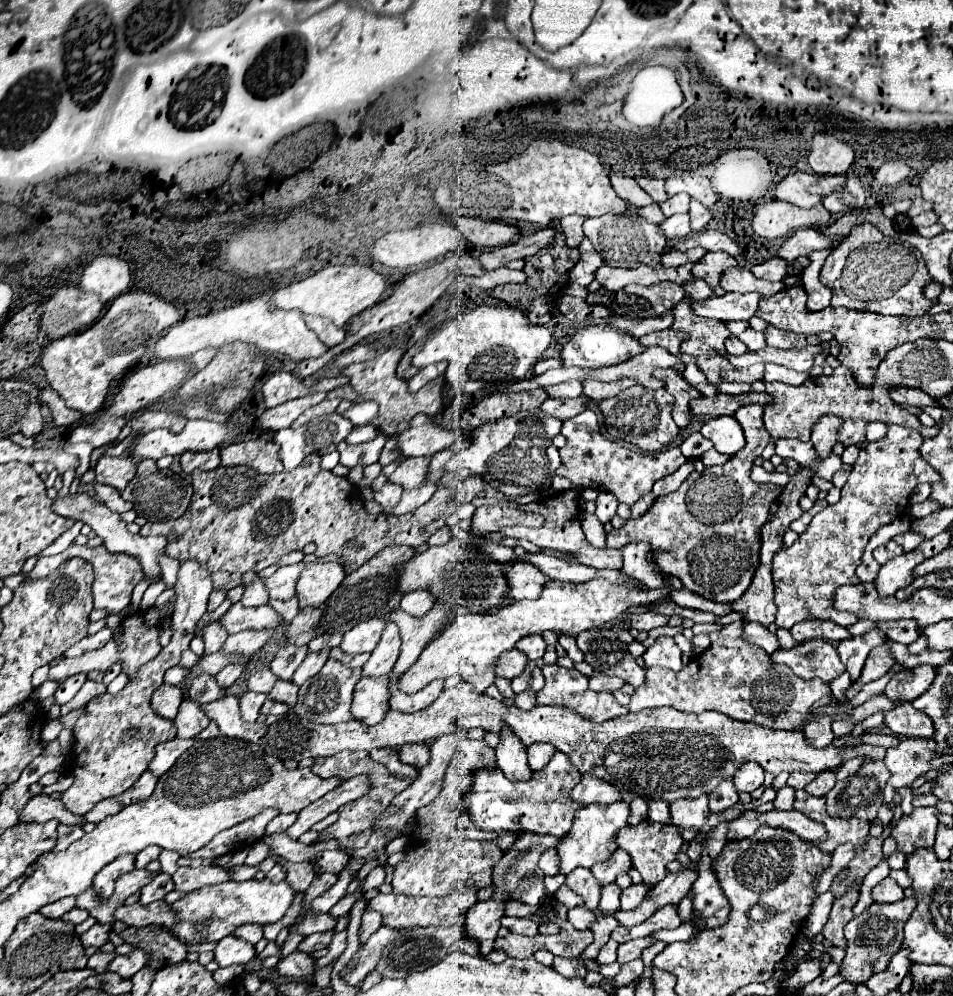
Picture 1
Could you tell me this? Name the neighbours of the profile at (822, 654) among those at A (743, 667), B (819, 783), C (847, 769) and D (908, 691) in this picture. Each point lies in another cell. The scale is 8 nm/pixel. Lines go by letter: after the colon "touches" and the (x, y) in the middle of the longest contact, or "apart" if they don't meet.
A: touches (795, 673)
B: apart
C: apart
D: apart

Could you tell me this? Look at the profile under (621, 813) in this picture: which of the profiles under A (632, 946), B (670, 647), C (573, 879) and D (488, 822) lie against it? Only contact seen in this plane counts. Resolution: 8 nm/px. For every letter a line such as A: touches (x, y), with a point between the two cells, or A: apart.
A: apart
B: apart
C: touches (578, 867)
D: touches (572, 821)

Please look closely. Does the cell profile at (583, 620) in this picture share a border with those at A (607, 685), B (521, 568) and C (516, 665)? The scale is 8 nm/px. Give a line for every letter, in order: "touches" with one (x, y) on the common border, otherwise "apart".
A: apart
B: touches (533, 598)
C: touches (497, 660)

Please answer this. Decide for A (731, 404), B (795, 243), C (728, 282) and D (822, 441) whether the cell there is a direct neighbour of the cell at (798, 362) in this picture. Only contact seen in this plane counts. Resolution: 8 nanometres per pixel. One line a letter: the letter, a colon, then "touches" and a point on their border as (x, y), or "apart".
A: apart
B: apart
C: apart
D: apart

